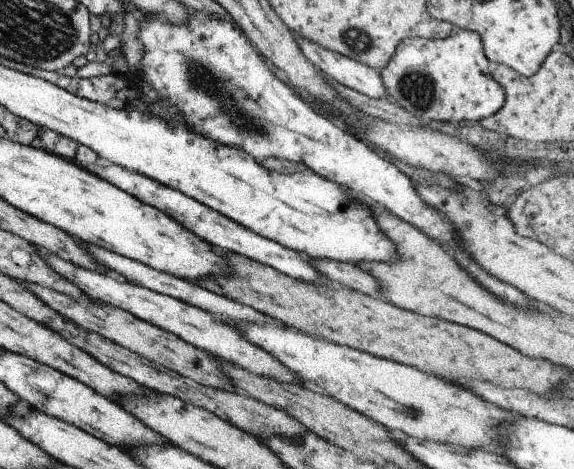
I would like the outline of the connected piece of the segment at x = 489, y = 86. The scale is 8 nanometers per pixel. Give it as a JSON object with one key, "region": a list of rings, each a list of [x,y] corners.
{"region":[[[456,29],[450,36],[442,39],[411,37],[400,40],[393,56],[378,73],[386,97],[422,124],[441,120],[456,125],[460,121],[479,121],[502,107],[504,90],[491,76],[491,67],[484,55],[481,37],[474,31]]]}

